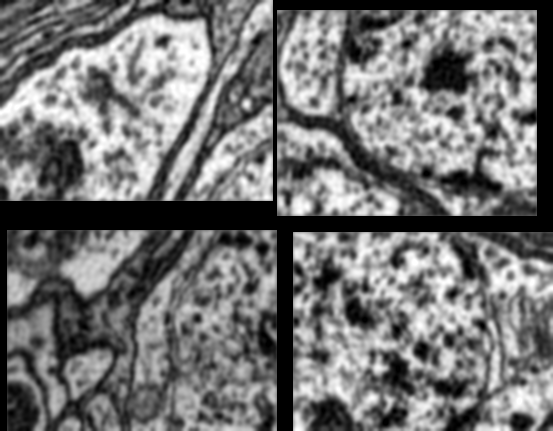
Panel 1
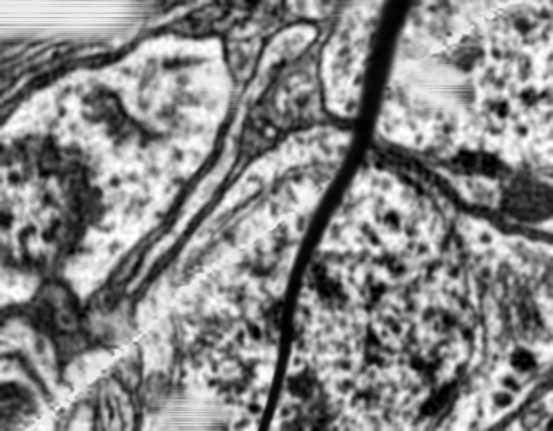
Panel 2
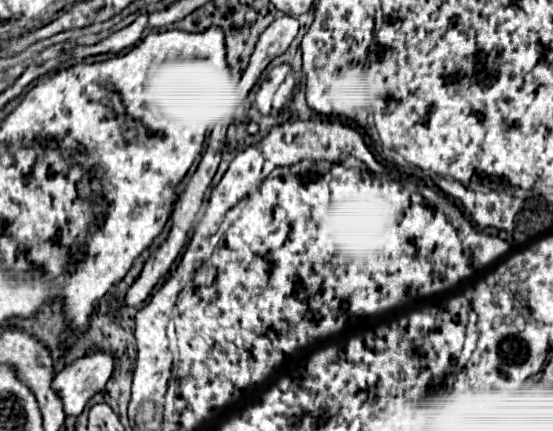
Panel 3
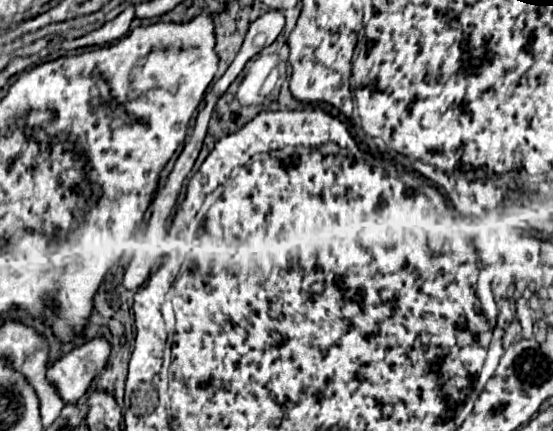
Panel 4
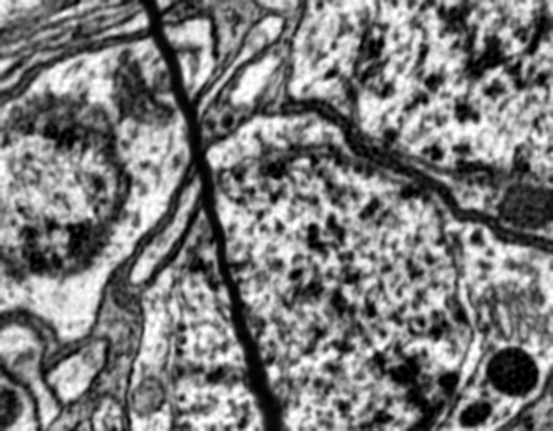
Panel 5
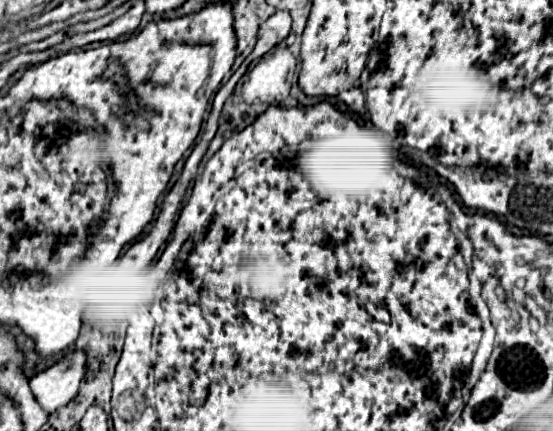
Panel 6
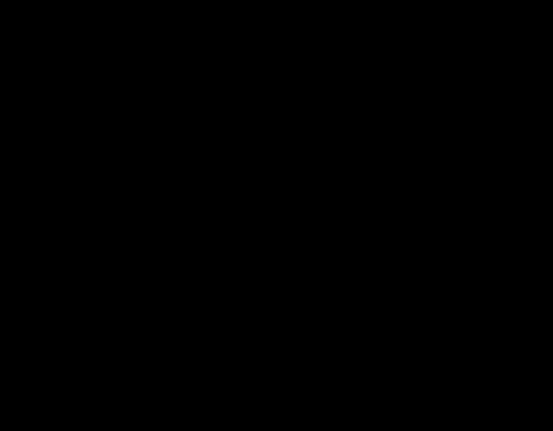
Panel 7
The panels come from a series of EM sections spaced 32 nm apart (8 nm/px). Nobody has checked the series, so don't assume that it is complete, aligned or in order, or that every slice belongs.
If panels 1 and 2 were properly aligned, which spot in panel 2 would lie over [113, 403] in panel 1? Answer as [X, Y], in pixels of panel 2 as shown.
[127, 388]

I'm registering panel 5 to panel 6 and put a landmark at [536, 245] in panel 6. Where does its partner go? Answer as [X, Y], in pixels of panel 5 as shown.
[527, 248]

